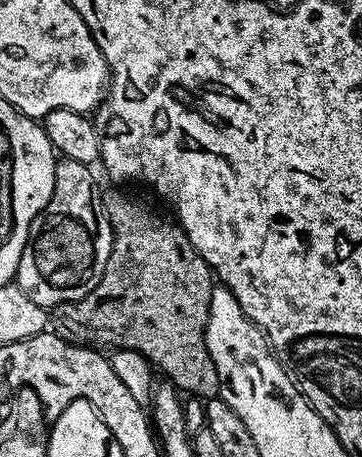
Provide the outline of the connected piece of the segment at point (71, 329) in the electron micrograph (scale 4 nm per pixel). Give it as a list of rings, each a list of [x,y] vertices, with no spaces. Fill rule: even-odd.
[[[110,188],[114,189],[100,197],[101,212],[106,214],[114,229],[112,251],[108,255],[104,275],[100,275],[100,283],[96,283],[96,287],[92,287],[92,291],[80,300],[55,305],[49,318],[49,328],[57,337],[73,345],[110,345],[111,350],[136,351],[148,358],[151,366],[161,376],[163,373],[166,376],[163,378],[183,394],[201,399],[219,396],[216,363],[212,363],[212,355],[206,346],[210,293],[216,288],[209,263],[198,254],[196,247],[192,247],[181,225],[173,220],[154,217],[153,211],[144,202],[121,193],[118,190],[121,188]]]

